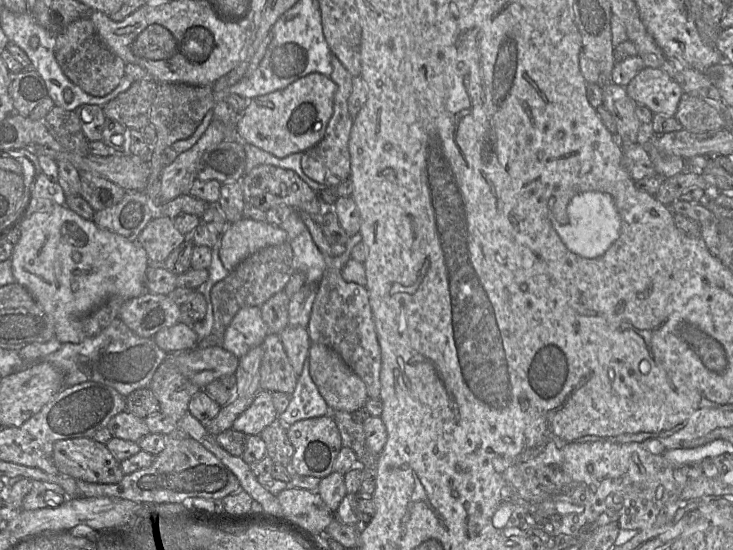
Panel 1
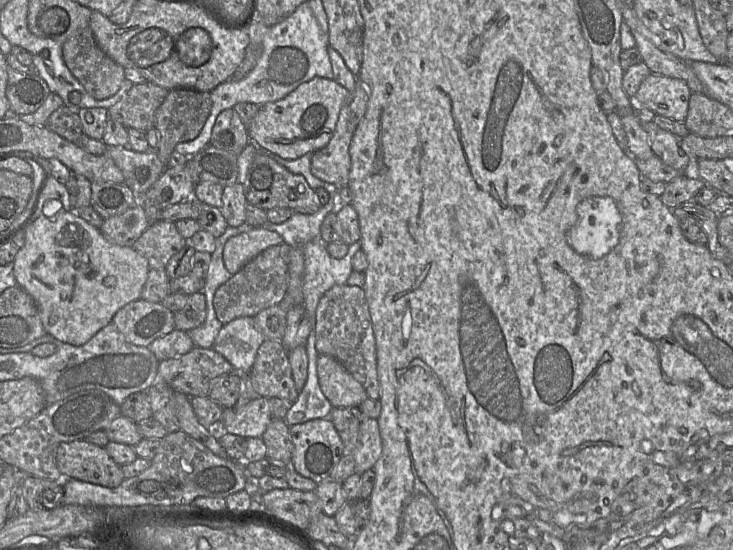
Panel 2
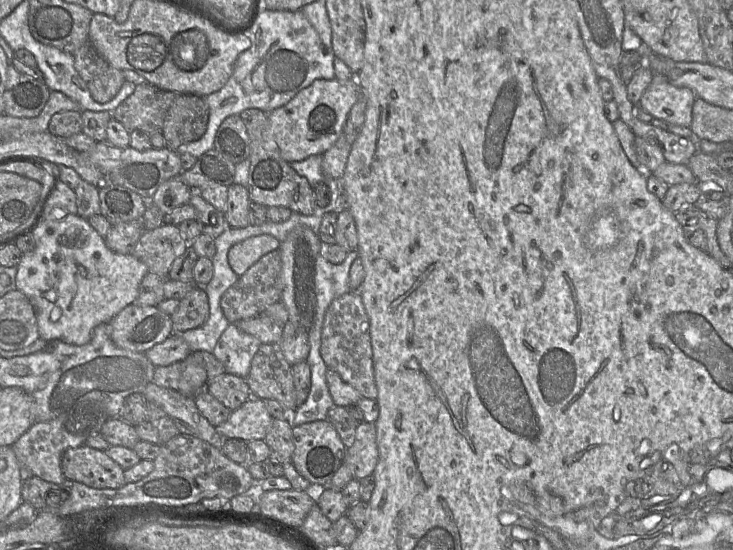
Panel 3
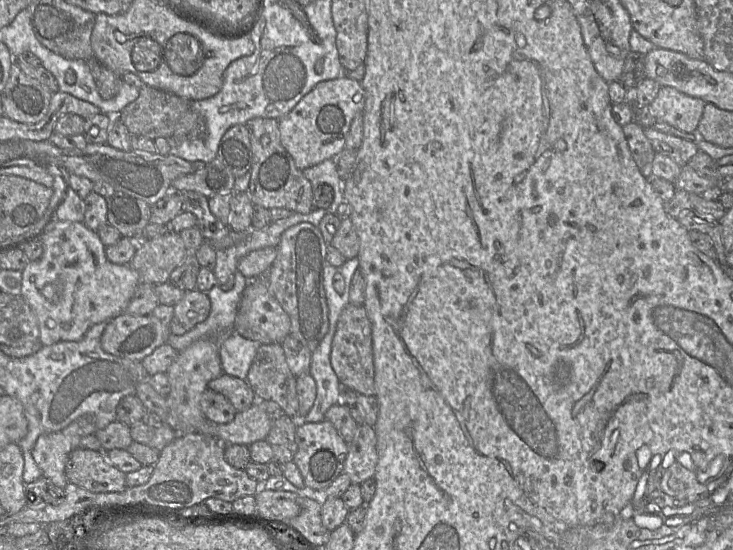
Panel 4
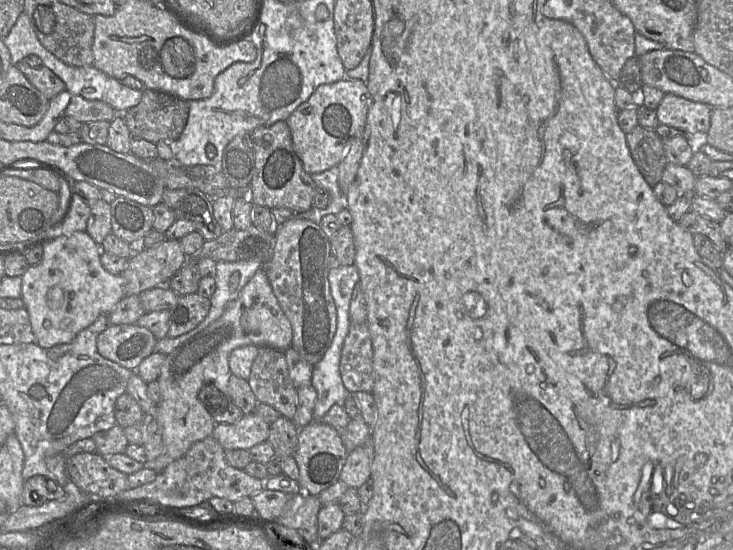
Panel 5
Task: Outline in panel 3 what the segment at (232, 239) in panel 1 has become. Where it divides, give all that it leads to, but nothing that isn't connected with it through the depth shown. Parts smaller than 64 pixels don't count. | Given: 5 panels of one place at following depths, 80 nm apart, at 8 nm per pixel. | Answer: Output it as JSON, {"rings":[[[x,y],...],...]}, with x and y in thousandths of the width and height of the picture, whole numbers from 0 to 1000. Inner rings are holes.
{"rings":[[[368,425],[340,431],[318,445],[311,456],[311,476],[327,504],[362,462],[382,449],[382,438]]]}

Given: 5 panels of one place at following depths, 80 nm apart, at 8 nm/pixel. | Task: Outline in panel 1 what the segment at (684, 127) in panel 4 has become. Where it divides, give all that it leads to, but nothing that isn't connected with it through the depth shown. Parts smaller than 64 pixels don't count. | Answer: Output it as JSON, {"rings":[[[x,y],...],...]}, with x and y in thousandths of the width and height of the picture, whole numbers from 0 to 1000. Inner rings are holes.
{"rings":[[[879,122],[853,158],[855,173],[892,207],[920,213],[932,173],[929,156],[909,131]]]}

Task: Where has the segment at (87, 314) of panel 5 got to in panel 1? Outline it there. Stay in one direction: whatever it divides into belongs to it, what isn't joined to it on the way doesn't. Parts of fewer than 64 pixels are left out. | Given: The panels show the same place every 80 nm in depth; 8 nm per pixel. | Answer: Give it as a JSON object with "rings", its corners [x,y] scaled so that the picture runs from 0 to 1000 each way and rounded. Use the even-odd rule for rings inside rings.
{"rings":[[[61,373],[61,382],[37,393],[26,416],[27,435],[19,445],[15,465],[18,502],[22,515],[33,520],[71,580],[75,615],[85,625],[112,622],[117,613],[109,600],[109,580],[149,542],[177,545],[199,531],[199,496],[205,473],[195,447],[134,413],[127,400],[109,395],[90,373]]]}

